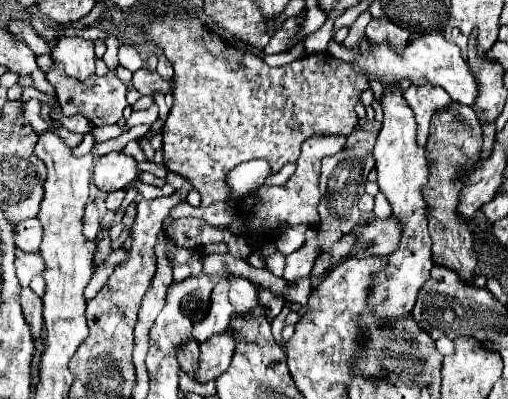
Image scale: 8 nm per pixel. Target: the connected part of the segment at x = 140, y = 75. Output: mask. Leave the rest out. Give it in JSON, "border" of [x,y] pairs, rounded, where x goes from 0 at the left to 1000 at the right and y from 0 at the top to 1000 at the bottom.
{"border":[[[272,173],[264,183],[264,223],[276,228],[280,238],[303,238],[303,228],[331,233],[335,228],[335,208],[319,203],[319,193],[311,183],[295,183],[287,173]]]}

